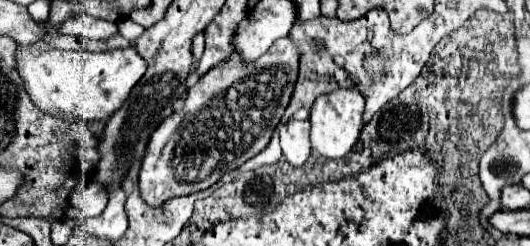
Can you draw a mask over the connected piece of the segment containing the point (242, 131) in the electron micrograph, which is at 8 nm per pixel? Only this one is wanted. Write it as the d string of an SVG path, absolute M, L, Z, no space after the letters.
M289 39L273 43L269 51L253 63L241 63L239 57L233 55L225 63L209 69L197 81L197 85L189 89L183 109L169 115L163 121L163 125L159 125L151 135L139 173L139 187L143 201L151 207L161 207L171 197L185 197L191 193L205 191L211 185L215 185L225 173L231 173L247 159L255 157L261 149L265 149L273 129L277 127L289 103L297 71L299 71L299 51Z

